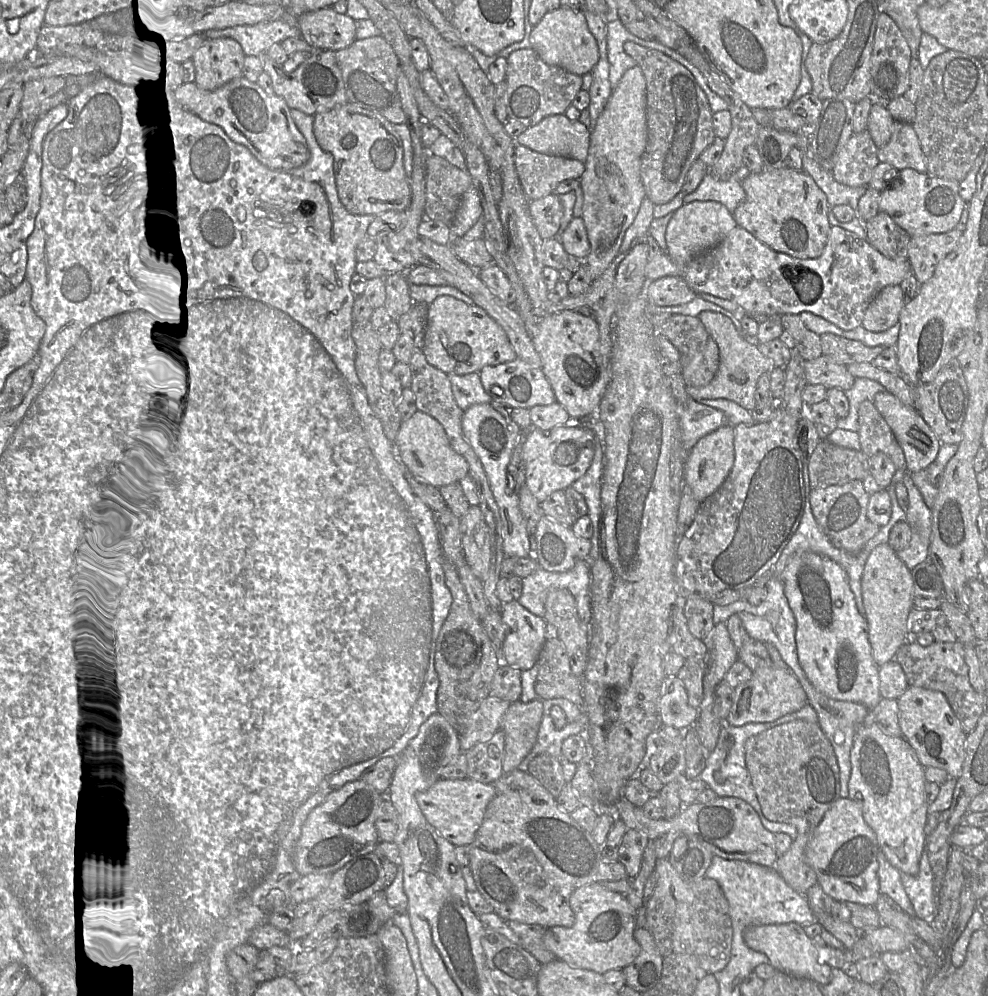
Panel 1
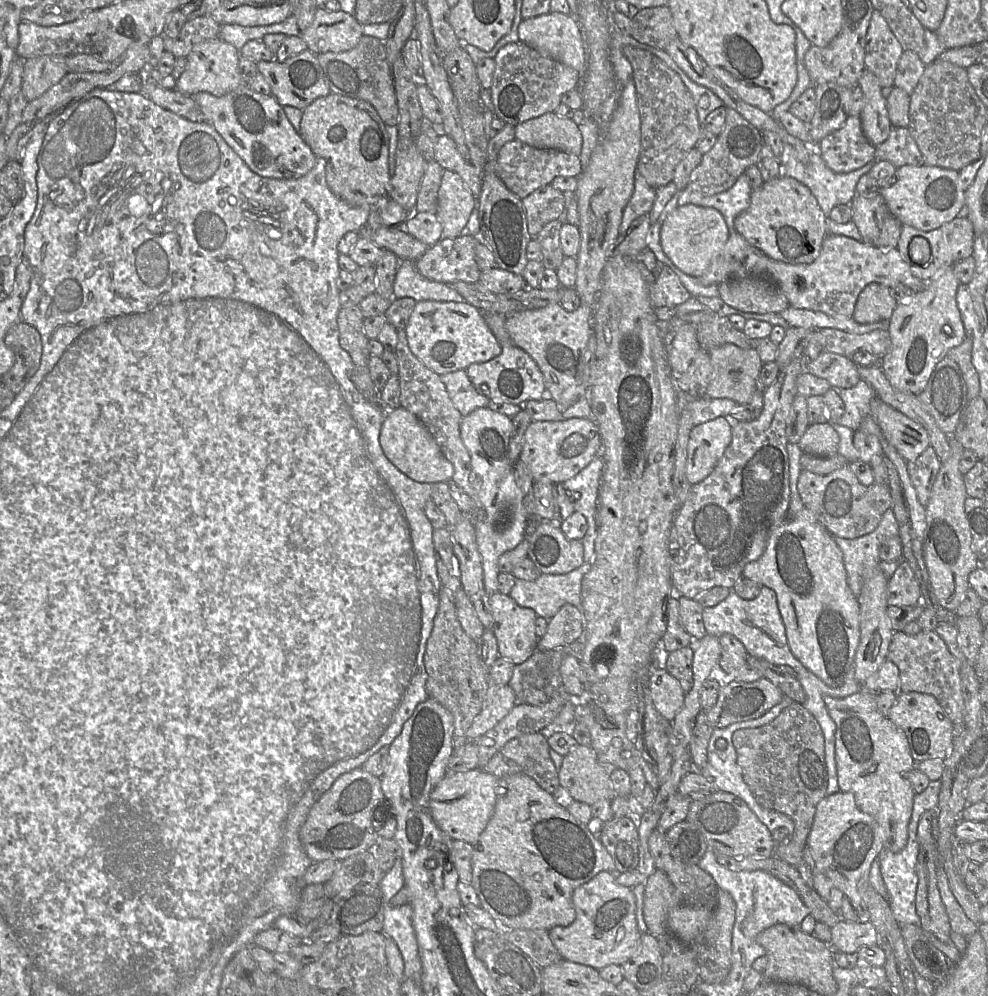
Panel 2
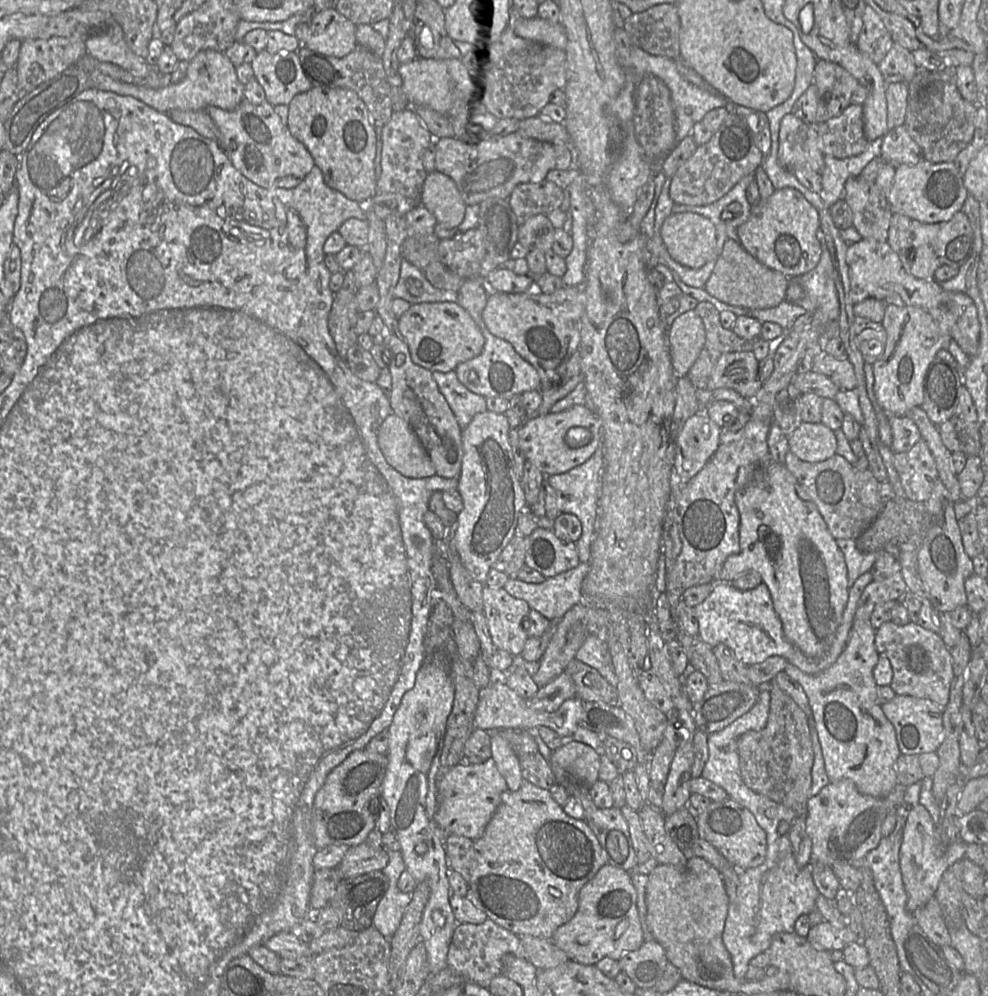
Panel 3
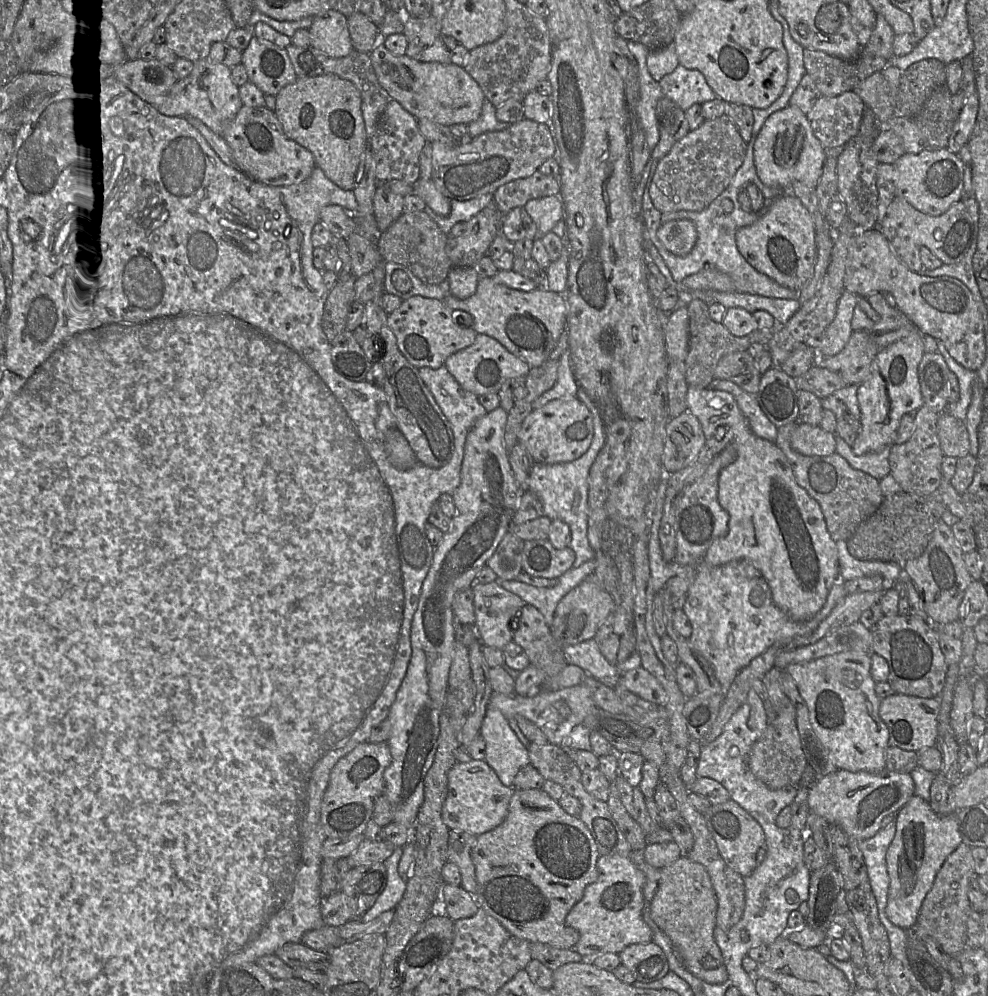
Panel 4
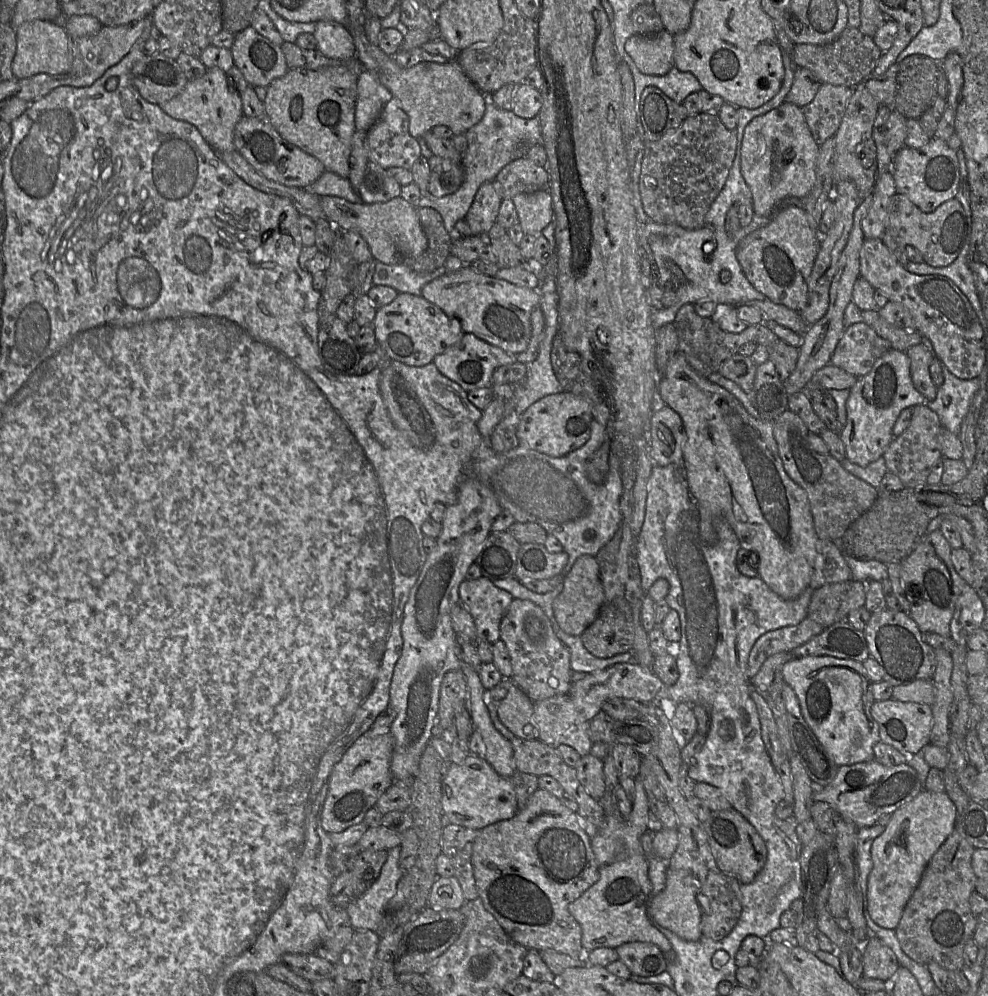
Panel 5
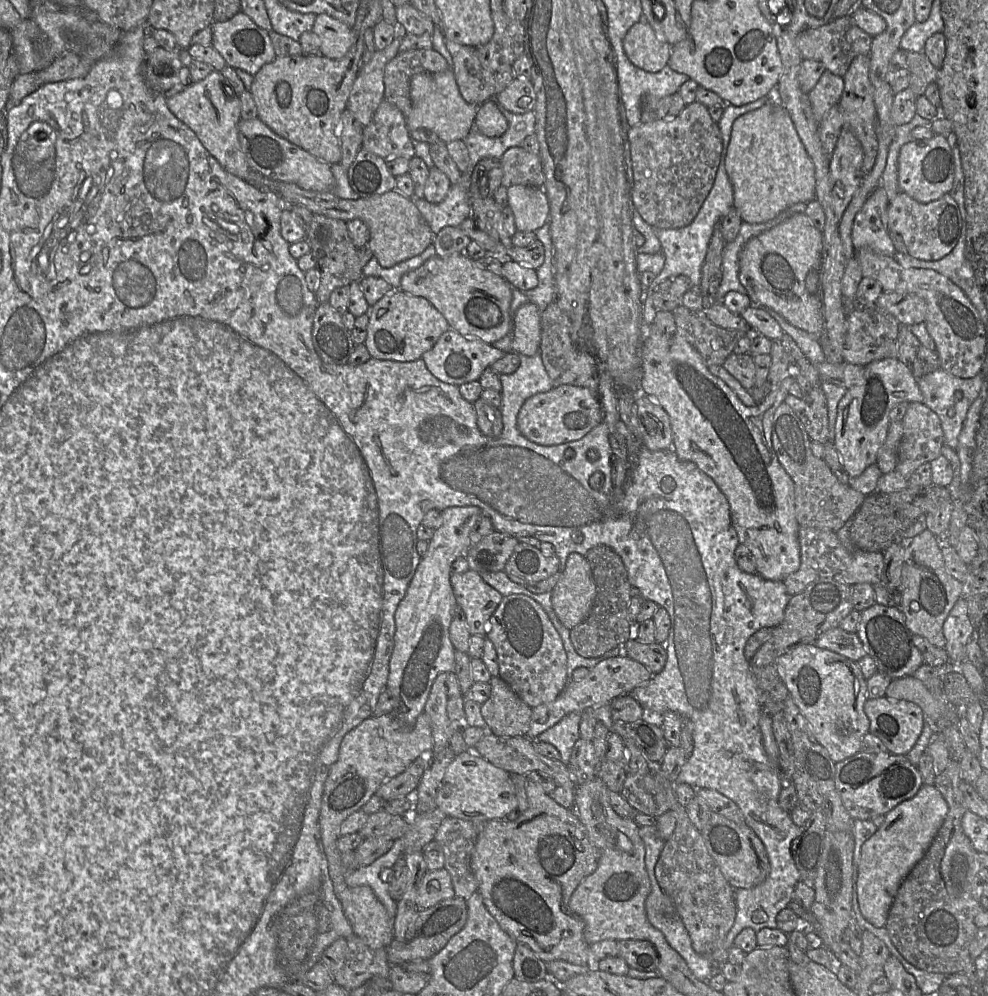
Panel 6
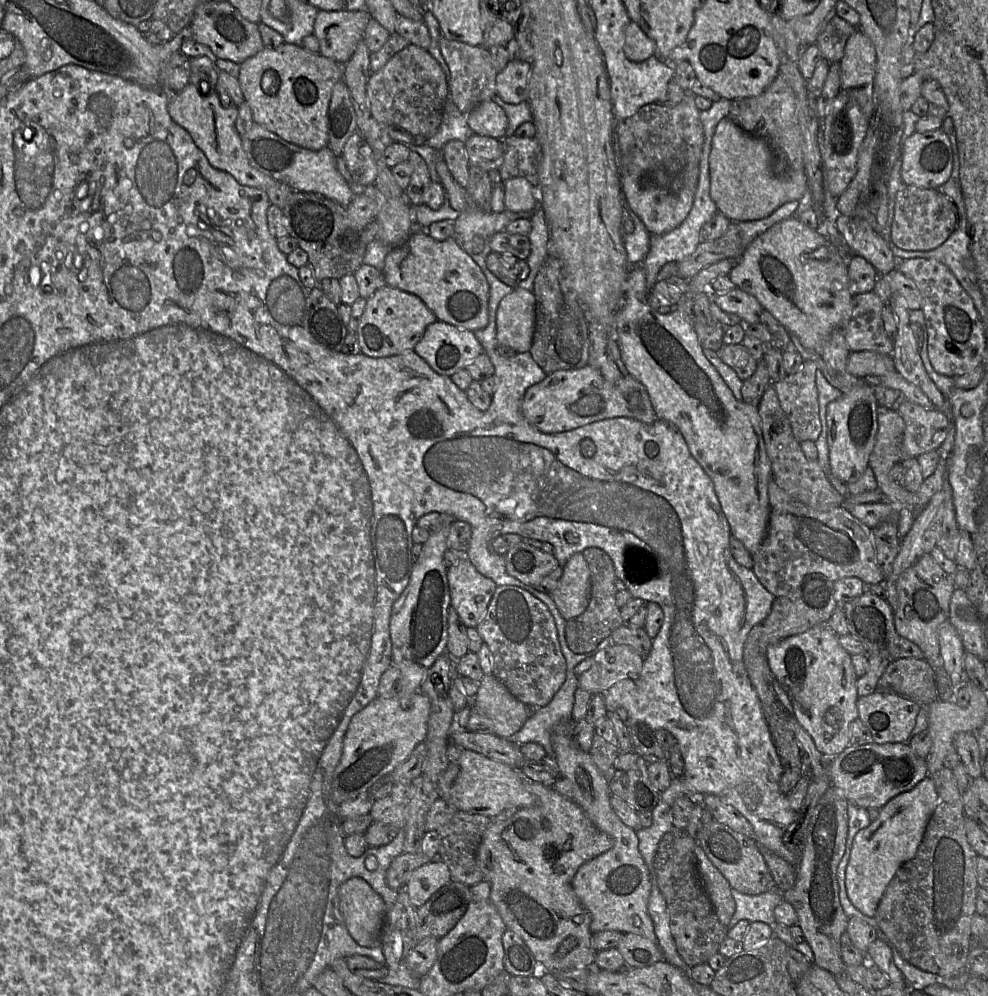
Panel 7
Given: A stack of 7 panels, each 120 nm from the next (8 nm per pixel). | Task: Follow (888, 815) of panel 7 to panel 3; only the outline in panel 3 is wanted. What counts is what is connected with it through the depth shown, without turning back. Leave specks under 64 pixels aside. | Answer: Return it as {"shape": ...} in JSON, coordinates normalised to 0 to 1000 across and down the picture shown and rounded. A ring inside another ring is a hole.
{"shape":[[[931,806],[923,811],[915,829],[910,854],[911,873],[918,897],[917,912],[919,916],[927,917],[945,900],[956,873],[967,864],[977,861],[978,850],[979,847],[976,844],[954,849],[939,813]]]}

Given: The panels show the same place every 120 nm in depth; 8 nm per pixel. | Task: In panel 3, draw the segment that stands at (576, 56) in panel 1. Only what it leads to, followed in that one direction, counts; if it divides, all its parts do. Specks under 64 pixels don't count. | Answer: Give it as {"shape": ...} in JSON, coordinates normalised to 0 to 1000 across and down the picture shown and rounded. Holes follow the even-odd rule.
{"shape":[[[547,17],[526,18],[520,28],[520,33],[530,39],[572,50],[574,36],[567,22],[558,22]]]}

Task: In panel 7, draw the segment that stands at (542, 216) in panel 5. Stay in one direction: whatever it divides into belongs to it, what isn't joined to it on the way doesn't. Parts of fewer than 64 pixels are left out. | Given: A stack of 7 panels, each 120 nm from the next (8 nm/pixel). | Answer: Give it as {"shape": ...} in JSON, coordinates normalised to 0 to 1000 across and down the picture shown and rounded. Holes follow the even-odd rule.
{"shape":[[[528,178],[509,182],[512,210],[522,214],[539,213],[546,208],[544,188]]]}

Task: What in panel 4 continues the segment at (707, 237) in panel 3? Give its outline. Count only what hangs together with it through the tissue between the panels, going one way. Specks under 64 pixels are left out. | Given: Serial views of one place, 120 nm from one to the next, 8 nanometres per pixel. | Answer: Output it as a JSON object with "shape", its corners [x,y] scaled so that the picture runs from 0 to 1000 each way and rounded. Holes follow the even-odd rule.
{"shape":[[[680,221],[668,227],[665,238],[675,252],[691,258],[696,256],[703,247],[705,231],[698,221]]]}

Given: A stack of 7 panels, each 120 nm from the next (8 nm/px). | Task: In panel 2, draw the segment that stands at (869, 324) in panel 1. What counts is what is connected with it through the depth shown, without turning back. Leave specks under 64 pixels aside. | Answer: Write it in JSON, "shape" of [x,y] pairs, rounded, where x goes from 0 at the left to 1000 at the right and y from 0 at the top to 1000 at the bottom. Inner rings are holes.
{"shape":[[[883,284],[869,295],[862,318],[870,325],[900,321],[908,306],[900,288]]]}

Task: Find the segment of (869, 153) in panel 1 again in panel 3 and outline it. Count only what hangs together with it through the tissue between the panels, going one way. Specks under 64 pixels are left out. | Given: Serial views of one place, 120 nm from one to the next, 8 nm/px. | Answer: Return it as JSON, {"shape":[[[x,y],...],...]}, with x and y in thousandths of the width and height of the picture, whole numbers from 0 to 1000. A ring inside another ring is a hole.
{"shape":[[[861,103],[849,116],[826,127],[834,156],[860,159],[874,153],[881,145],[874,133],[873,105]]]}

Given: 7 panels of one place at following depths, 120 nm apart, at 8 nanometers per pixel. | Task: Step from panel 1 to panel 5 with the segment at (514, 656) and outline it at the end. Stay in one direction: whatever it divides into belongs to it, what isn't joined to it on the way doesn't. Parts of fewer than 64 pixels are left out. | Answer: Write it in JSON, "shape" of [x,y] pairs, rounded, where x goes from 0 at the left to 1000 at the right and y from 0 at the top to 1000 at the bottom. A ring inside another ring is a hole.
{"shape":[[[486,579],[468,583],[465,601],[479,619],[484,644],[499,647],[506,643],[506,624],[520,601],[518,597]]]}

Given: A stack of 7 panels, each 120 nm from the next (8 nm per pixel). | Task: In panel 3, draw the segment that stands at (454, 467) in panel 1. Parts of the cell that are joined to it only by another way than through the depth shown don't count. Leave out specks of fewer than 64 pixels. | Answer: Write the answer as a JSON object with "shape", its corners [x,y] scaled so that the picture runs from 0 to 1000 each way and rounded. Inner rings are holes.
{"shape":[[[400,415],[393,417],[387,424],[383,432],[383,447],[393,466],[408,478],[432,480],[441,476],[434,457],[419,433],[408,420]]]}

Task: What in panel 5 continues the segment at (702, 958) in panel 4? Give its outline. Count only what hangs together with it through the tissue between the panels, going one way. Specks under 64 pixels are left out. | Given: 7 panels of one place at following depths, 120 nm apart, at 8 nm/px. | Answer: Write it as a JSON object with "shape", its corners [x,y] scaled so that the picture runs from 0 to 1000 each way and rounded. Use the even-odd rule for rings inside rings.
{"shape":[[[676,872],[673,892],[657,907],[656,920],[694,945],[707,944],[711,941],[710,913],[705,905],[707,894],[709,886],[698,874]]]}

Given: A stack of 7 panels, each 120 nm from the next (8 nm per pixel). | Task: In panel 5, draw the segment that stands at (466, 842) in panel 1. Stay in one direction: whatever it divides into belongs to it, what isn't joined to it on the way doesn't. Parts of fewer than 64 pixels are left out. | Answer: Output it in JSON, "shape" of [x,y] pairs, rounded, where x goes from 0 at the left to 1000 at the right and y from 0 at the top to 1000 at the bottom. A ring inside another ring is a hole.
{"shape":[[[474,758],[468,766],[453,770],[447,782],[446,813],[452,826],[479,833],[517,822],[524,814],[517,781],[504,778],[483,758]]]}

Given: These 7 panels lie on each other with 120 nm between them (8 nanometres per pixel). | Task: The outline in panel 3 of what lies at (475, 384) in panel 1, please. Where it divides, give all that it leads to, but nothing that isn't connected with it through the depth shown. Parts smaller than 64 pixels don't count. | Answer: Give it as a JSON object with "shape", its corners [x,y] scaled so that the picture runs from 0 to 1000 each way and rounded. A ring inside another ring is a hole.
{"shape":[[[461,372],[437,373],[443,390],[469,432],[483,415],[493,412],[492,400],[474,392],[463,380]]]}

